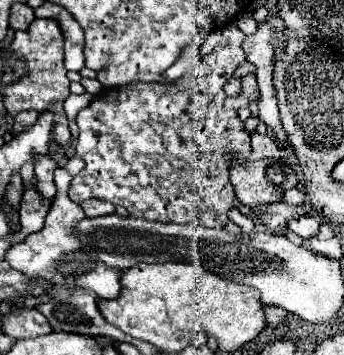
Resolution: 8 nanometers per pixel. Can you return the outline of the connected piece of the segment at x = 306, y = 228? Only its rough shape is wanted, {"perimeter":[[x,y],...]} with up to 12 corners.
{"perimeter":[[303,215],[287,221],[293,233],[309,239],[319,231],[317,217]]}

